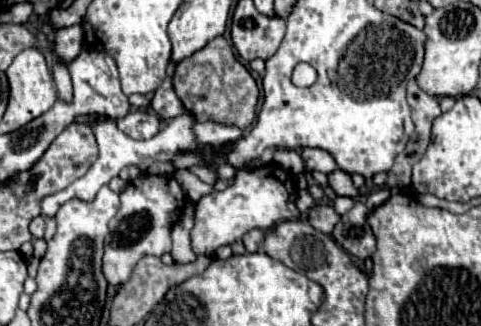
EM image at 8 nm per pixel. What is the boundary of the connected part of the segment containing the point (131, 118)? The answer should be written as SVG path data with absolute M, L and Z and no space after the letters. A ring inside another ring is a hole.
M133 110L115 122L117 128L121 128L121 132L125 132L135 140L153 138L161 126L161 118L153 110Z

